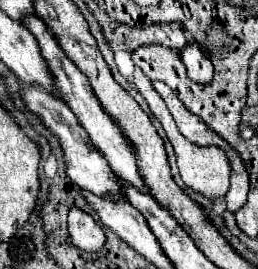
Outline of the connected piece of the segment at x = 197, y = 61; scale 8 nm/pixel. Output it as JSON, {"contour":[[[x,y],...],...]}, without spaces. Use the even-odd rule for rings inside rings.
{"contour":[[[191,42],[181,50],[181,58],[187,66],[187,74],[191,80],[199,82],[199,84],[207,84],[213,78],[213,62],[209,58],[209,54],[201,48],[199,42]]]}

